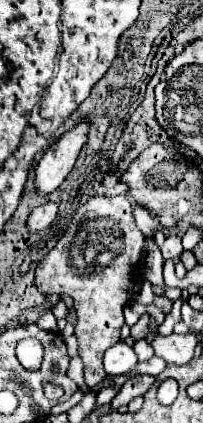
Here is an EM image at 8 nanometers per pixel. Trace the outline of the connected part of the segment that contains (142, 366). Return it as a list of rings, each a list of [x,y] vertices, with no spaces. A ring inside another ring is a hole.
[[[152,357],[146,363],[138,363],[138,367],[134,369],[136,373],[148,373],[148,375],[160,375],[166,369],[166,361],[160,357]]]

